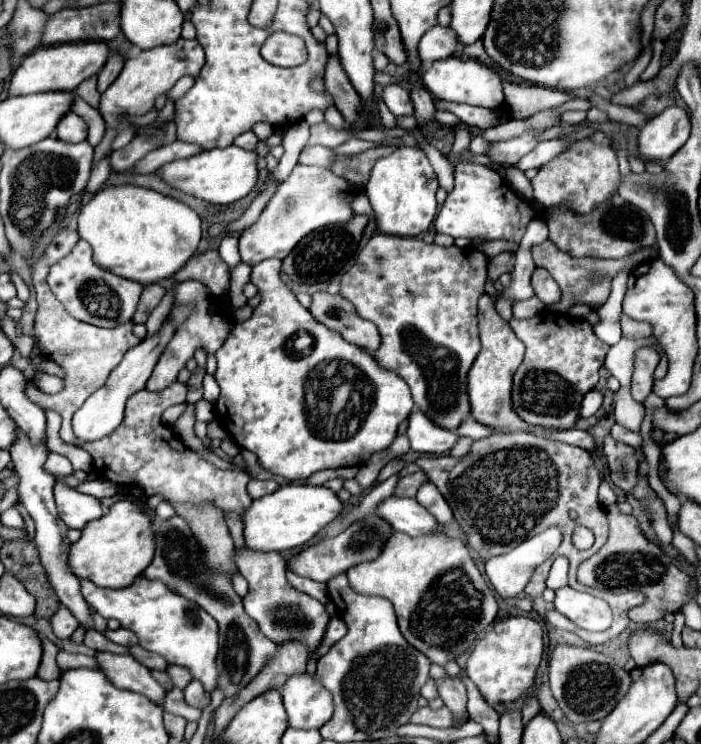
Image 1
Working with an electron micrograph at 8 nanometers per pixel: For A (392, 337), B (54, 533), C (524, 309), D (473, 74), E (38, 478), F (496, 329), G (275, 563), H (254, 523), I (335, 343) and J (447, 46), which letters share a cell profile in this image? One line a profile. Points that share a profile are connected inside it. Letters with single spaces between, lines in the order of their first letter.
A
B E
C
D
F
G
H
I
J

